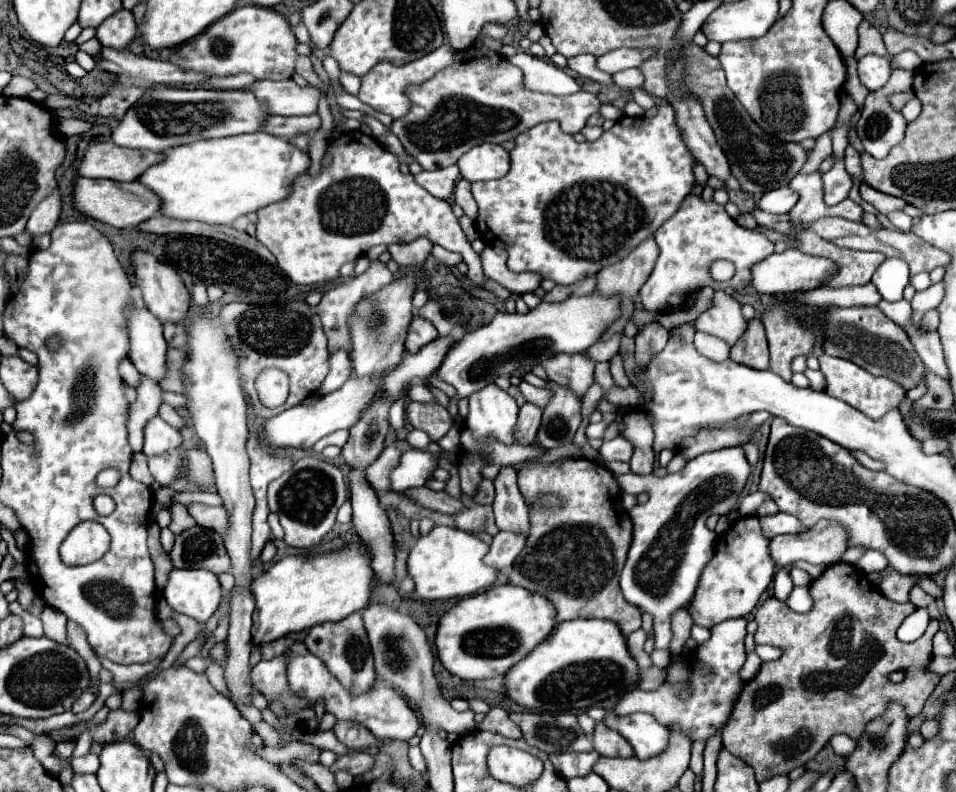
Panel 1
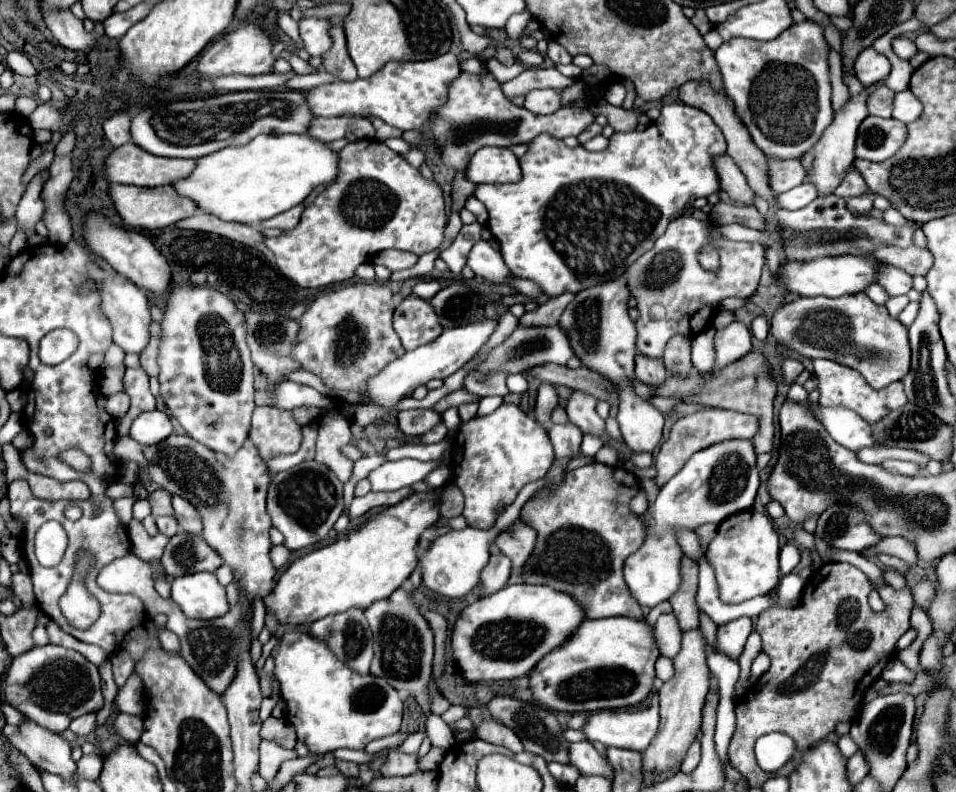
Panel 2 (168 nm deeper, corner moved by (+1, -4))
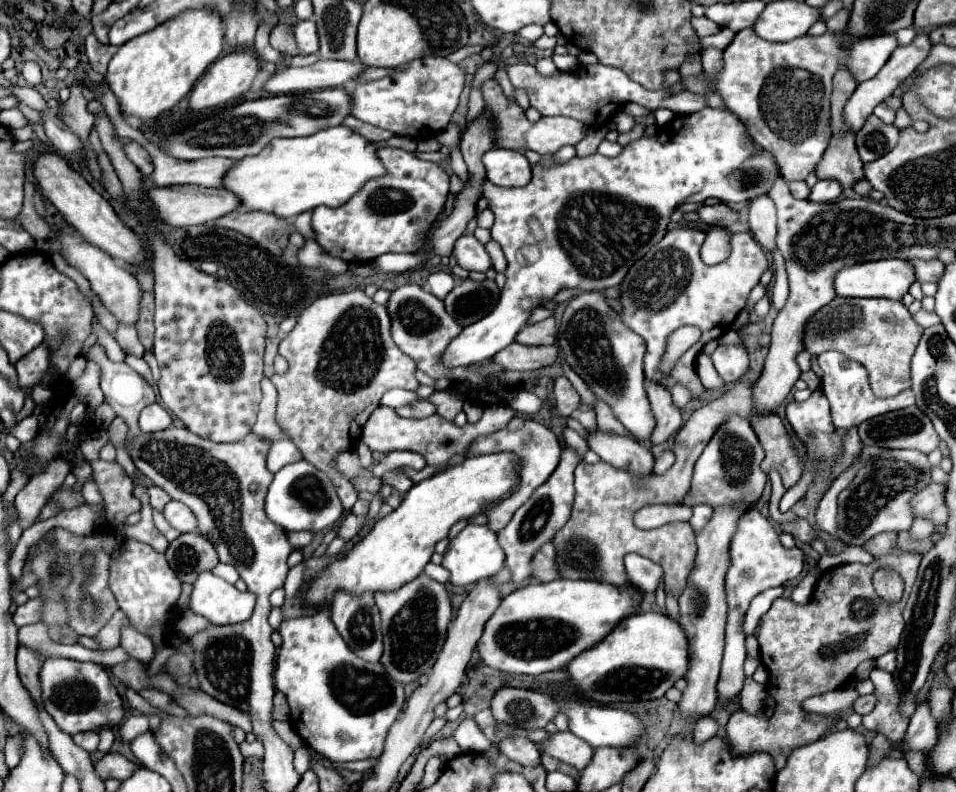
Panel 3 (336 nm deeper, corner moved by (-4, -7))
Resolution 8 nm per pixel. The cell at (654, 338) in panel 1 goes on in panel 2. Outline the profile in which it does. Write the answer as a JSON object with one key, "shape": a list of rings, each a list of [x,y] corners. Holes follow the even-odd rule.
{"shape":[[[637,354],[637,358],[635,358],[635,376],[637,376],[639,382],[643,382],[643,384],[657,390],[667,378],[667,370],[665,370],[661,358],[647,358],[647,356]]]}

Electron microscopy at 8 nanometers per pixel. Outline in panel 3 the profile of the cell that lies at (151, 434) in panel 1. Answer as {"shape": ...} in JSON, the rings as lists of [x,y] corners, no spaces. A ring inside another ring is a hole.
{"shape":[[[158,403],[144,407],[144,411],[140,413],[140,431],[142,433],[156,433],[156,431],[164,431],[168,427],[172,427],[172,417]]]}

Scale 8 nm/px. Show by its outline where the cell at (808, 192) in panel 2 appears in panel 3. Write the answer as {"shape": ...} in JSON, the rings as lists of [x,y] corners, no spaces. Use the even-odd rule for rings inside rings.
{"shape":[[[818,181],[812,189],[806,201],[814,201],[814,203],[828,203],[838,199],[842,193],[842,187],[838,181]]]}

